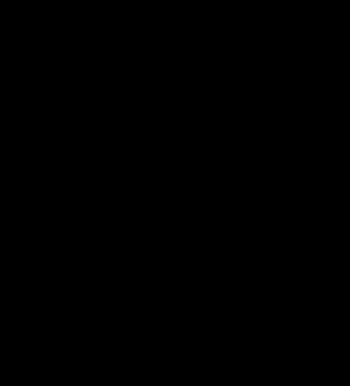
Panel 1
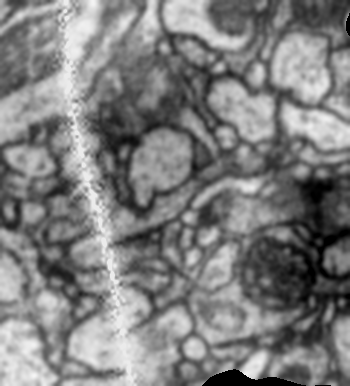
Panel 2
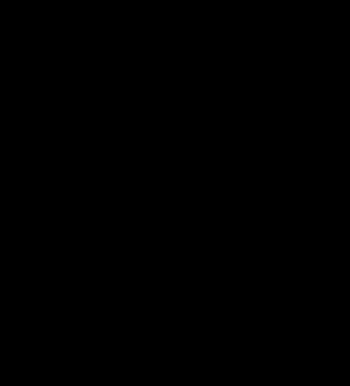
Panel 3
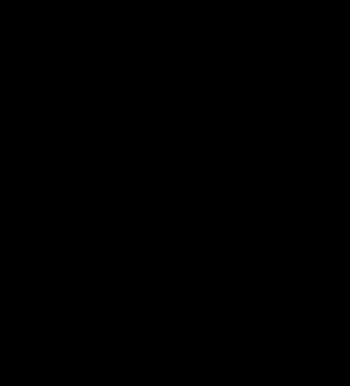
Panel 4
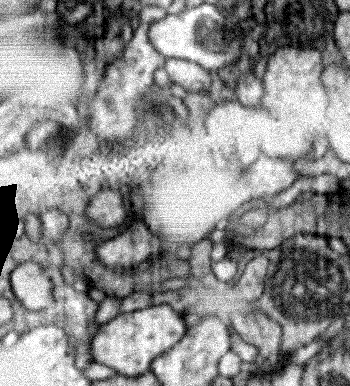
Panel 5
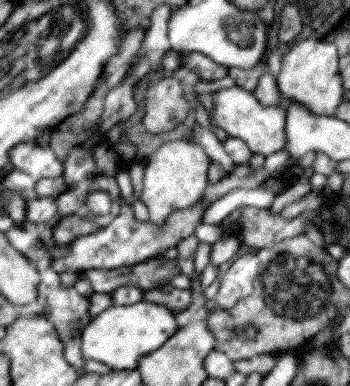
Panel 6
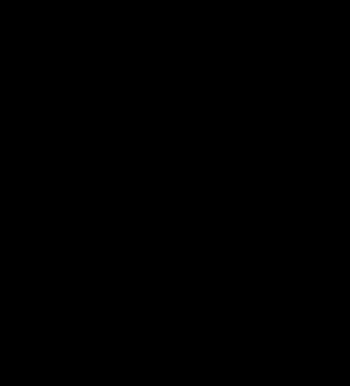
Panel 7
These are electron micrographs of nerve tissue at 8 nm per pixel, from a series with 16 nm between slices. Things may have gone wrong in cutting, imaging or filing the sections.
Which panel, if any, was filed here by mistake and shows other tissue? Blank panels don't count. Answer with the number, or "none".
none

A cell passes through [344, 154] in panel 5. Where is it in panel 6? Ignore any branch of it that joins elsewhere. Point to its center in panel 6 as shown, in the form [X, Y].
[305, 133]

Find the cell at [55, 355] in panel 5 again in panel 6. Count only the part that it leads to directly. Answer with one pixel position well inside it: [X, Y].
[40, 371]

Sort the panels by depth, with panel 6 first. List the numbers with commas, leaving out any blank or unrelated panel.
6, 2, 5

